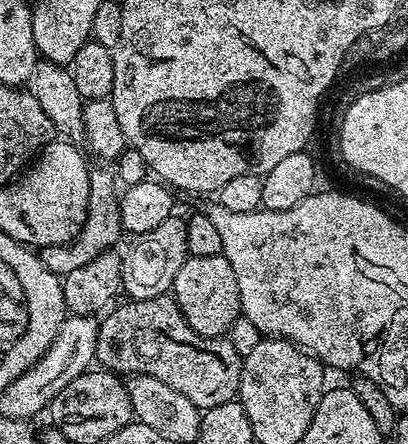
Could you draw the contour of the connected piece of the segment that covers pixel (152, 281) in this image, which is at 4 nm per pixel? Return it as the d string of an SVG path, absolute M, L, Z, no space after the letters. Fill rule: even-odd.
M175 213L156 225L152 233L144 233L133 240L127 251L122 255L122 291L131 300L151 299L167 294L176 281L176 273L180 273L180 265L190 255L188 249L188 229L186 219Z

